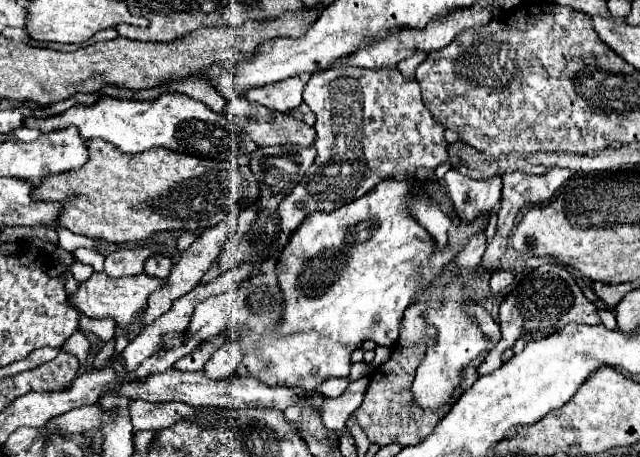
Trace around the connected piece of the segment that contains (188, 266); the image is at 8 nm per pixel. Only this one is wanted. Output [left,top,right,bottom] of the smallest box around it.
[140,215,238,327]

